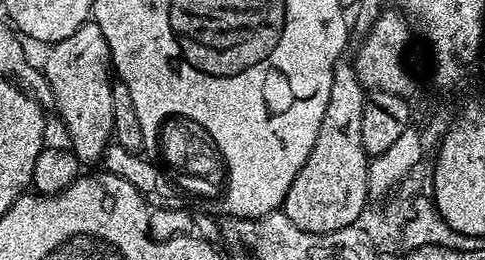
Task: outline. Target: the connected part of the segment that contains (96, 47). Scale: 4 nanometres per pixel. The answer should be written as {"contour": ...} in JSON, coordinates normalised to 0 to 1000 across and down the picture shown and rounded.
{"contour":[[[192,85],[171,92],[142,146],[103,173],[85,273],[109,346],[111,419],[122,423],[130,492],[138,504],[142,565],[167,623],[204,615],[233,527],[233,265],[225,162],[208,131],[208,100]]]}

